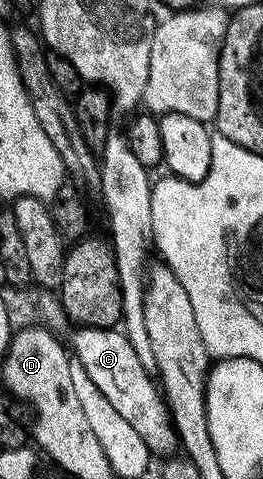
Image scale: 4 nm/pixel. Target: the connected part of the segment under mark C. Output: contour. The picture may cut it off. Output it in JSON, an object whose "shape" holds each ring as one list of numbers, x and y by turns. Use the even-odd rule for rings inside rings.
{"shape":[[83,327,74,332,70,348,79,367,85,370,102,396,120,414,120,418,124,418,124,422,128,422,128,426,132,426,132,430,136,430,136,434,144,438,144,446,148,446,148,450,155,457,166,458,177,453,180,446,165,399,149,369,143,366,136,350,132,349,125,333,119,329]]}

